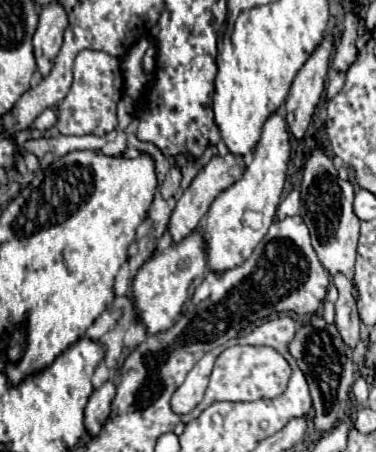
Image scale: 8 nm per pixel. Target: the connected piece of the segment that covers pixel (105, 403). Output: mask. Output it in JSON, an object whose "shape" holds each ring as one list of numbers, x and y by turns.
{"shape":[[106,381,98,389,94,389,94,393,90,395,86,411,84,411,84,425,90,435,98,435,102,425,106,423,110,415,110,403,114,399,114,393,116,393,114,383]]}

